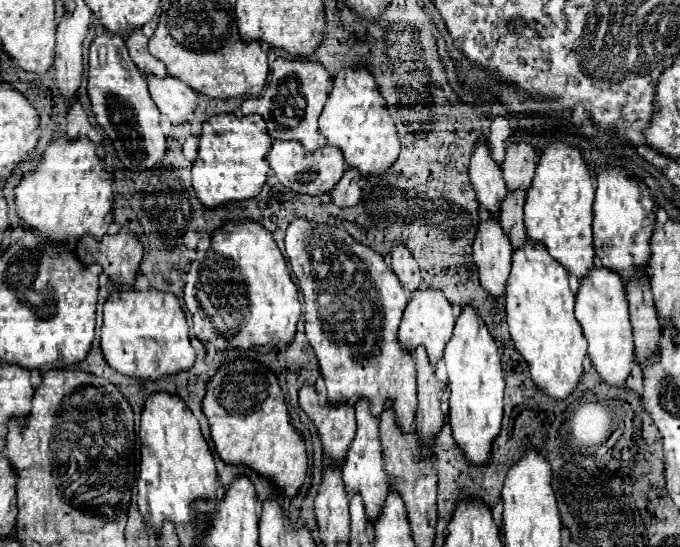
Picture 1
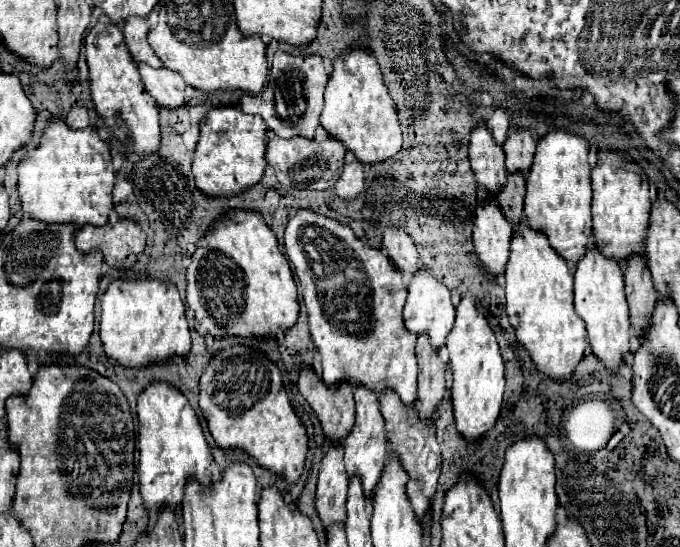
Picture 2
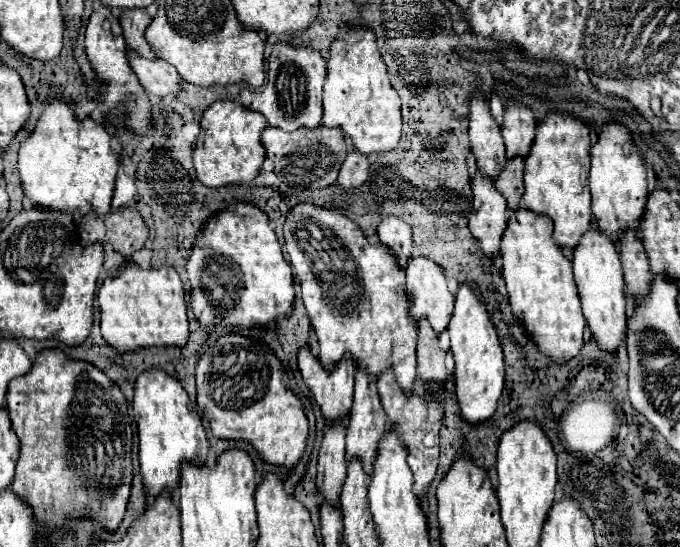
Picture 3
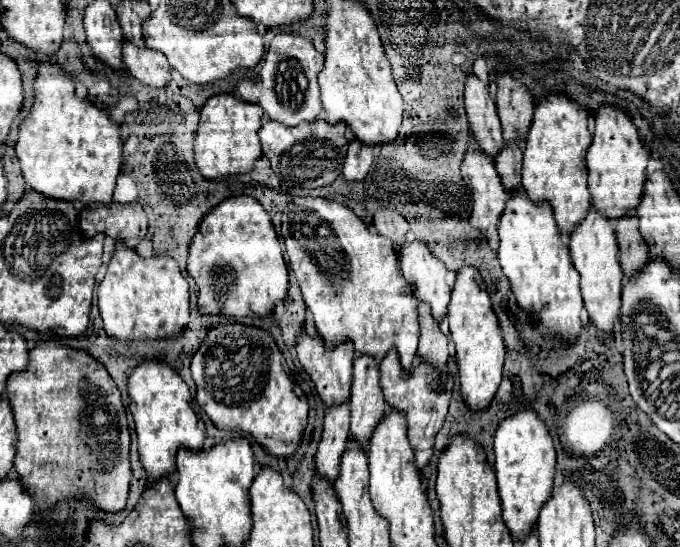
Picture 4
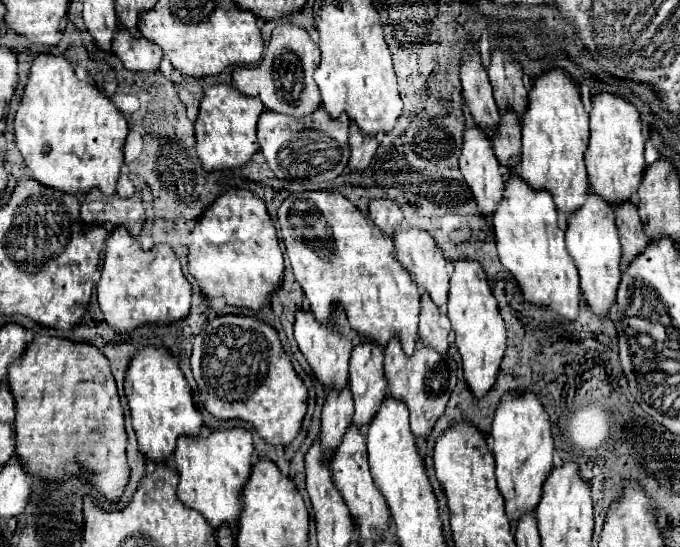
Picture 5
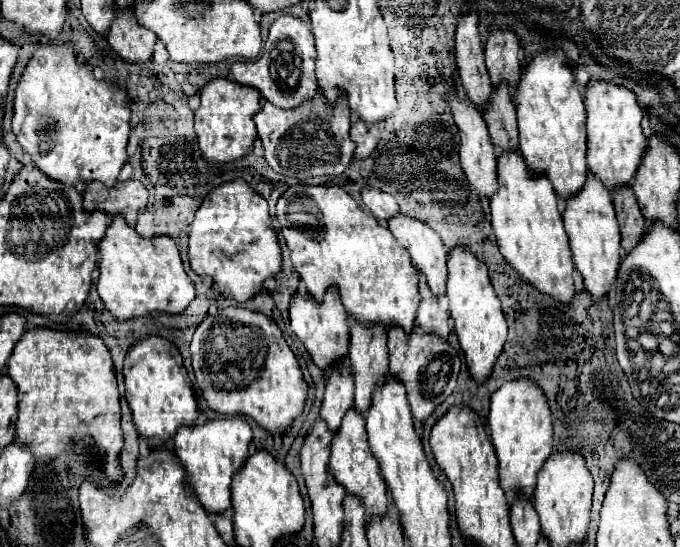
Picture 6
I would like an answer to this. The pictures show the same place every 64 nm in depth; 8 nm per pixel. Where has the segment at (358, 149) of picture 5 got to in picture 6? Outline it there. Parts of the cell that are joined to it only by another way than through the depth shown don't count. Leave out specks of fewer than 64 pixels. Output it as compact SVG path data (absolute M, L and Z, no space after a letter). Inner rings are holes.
M356 120L350 128L350 138L356 142L354 156L366 158L380 140L380 124L364 124L364 120Z

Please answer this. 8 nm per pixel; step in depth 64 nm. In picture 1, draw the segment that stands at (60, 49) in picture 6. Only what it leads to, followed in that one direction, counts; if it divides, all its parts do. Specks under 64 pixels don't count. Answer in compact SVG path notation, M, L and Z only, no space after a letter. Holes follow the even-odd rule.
M54 134L54 140L46 146L42 160L38 162L36 170L22 176L22 180L16 186L16 210L22 218L22 226L36 228L42 236L50 240L66 240L82 238L84 234L92 234L94 238L102 238L108 230L110 218L112 218L112 174L106 170L106 162L102 156L96 154L100 144L92 142L86 136L78 136L76 140L62 138L62 134Z

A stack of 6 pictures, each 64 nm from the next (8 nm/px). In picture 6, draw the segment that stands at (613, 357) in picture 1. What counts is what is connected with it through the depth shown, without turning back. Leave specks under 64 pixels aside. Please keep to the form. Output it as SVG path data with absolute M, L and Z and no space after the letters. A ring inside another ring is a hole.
M588 170L586 182L582 186L582 192L572 194L566 198L566 210L564 210L564 226L566 234L570 238L570 250L576 268L580 270L584 278L586 290L600 298L610 290L612 280L616 278L616 270L622 260L622 246L620 246L620 230L618 220L614 214L614 206L610 200L610 190L604 188L602 182L596 182L596 174Z

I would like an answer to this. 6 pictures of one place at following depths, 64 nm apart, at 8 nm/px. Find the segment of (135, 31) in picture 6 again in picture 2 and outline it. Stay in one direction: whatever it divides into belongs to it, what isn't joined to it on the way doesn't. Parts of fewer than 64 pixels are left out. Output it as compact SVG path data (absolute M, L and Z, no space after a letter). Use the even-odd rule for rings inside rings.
M138 64L138 72L142 76L144 88L152 94L152 98L162 108L178 108L188 102L186 96L186 82L178 72L172 72L170 68L154 70L148 64Z

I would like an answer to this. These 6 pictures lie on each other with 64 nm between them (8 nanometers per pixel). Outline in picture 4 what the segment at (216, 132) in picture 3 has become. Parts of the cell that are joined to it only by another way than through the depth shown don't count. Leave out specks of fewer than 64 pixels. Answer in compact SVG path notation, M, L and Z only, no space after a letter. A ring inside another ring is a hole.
M214 94L200 108L200 124L194 138L194 160L202 176L216 180L226 174L248 172L254 168L254 160L262 156L258 130L262 126L264 110L256 104L248 104L234 94Z

